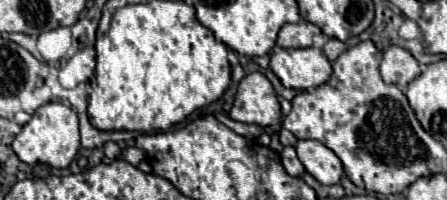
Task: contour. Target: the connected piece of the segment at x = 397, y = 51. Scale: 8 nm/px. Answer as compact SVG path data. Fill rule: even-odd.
M390 46L384 52L380 74L386 84L396 84L400 90L406 90L408 82L412 82L420 74L420 66L408 50L400 46Z

